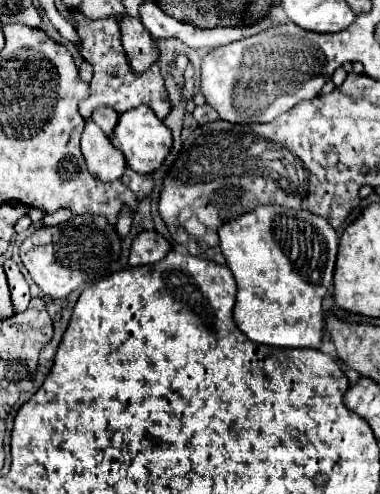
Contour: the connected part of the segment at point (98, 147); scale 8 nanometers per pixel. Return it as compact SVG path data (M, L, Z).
M86 121L82 133L82 155L88 171L100 181L116 181L124 175L126 159L120 149L112 145L106 133L92 121Z

